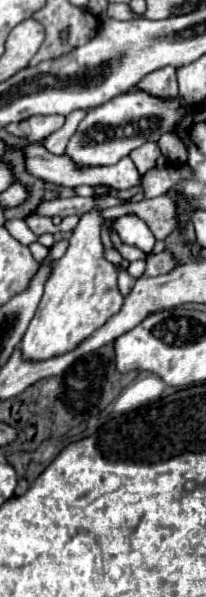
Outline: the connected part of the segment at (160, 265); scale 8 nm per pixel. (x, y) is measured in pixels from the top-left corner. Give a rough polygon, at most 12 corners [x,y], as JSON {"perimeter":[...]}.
{"perimeter":[[168,251],[146,259],[143,276],[158,277],[174,269]]}

